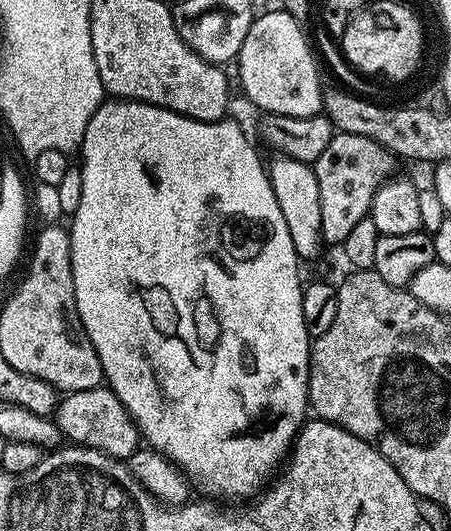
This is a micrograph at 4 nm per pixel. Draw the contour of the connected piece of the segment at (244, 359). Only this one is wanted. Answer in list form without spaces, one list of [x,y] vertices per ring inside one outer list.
[[[105,99],[90,119],[84,142],[78,150],[78,156],[84,160],[78,165],[82,175],[82,191],[77,210],[70,215],[72,225],[68,229],[68,238],[76,310],[90,343],[94,343],[94,351],[98,351],[107,388],[118,395],[122,407],[126,407],[134,419],[141,438],[181,470],[195,488],[197,485],[204,492],[201,494],[212,499],[225,497],[228,500],[225,502],[236,503],[241,499],[255,498],[277,476],[289,456],[300,426],[306,420],[310,409],[310,338],[306,331],[306,319],[302,319],[302,261],[294,251],[294,239],[290,239],[286,219],[282,219],[282,207],[278,207],[278,199],[274,199],[266,161],[248,142],[247,135],[228,120],[195,121],[145,101]]]

